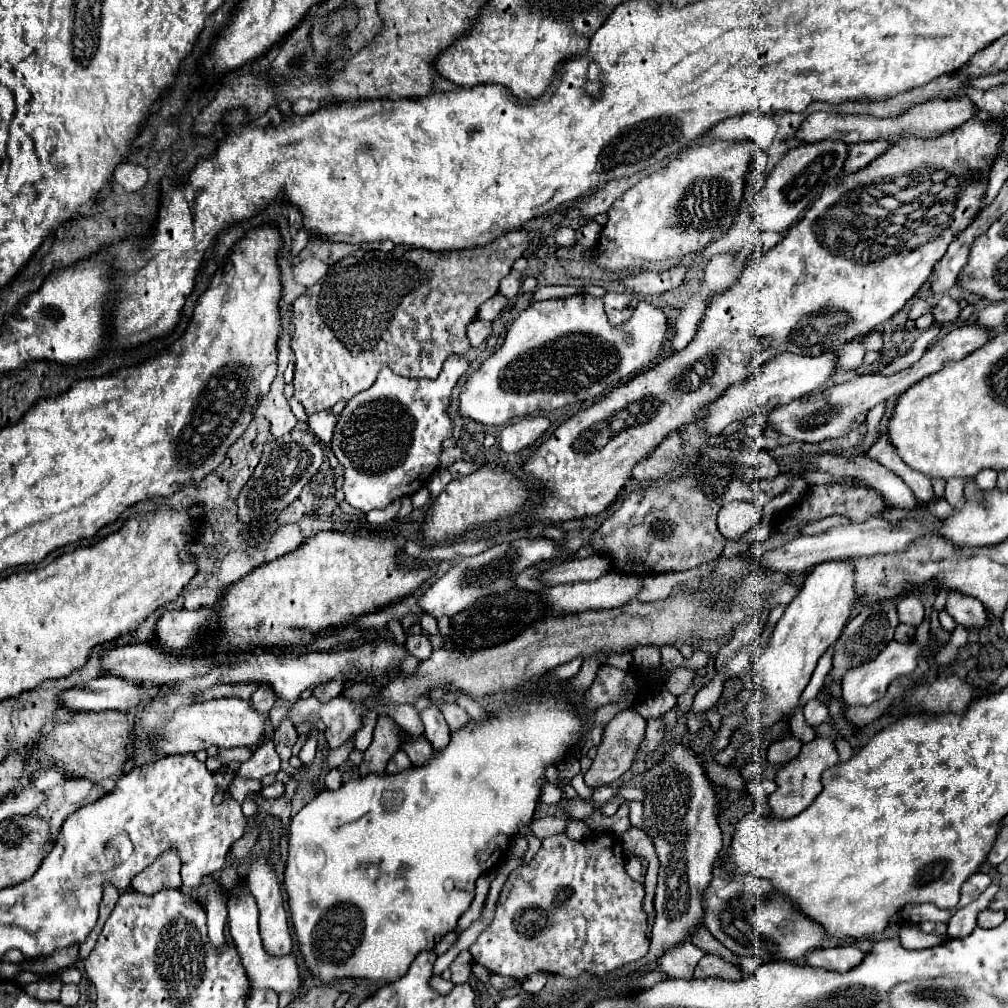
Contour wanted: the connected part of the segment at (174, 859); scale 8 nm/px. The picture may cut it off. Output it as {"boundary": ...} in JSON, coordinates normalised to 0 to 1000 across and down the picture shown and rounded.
{"boundary":[[[173,843],[161,847],[147,861],[137,865],[131,873],[131,881],[141,887],[155,887],[161,881],[179,881],[179,855]]]}

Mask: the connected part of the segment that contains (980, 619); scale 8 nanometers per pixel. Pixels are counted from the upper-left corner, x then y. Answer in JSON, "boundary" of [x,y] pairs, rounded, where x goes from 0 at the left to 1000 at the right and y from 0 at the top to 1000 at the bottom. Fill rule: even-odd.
{"boundary":[[[940,587],[938,607],[948,615],[950,621],[956,621],[962,625],[980,621],[982,617],[976,599],[970,593],[964,593],[952,587]]]}

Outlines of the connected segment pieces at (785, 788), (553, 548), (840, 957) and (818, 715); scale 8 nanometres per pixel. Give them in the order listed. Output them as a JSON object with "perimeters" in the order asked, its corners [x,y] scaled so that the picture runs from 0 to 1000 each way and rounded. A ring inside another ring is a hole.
{"perimeters":[[[[812,730],[808,732],[806,736],[798,738],[794,748],[784,754],[782,758],[778,758],[776,764],[772,764],[770,768],[770,778],[772,778],[772,784],[768,788],[764,788],[764,804],[768,810],[772,812],[782,812],[782,810],[790,810],[794,808],[794,804],[798,804],[808,792],[810,788],[815,784],[815,778],[813,778],[813,770],[819,762],[825,762],[831,758],[831,744],[829,744],[829,730]]],[[[516,534],[516,536],[508,536],[508,538],[498,538],[478,550],[456,554],[452,560],[448,560],[448,563],[438,573],[435,573],[415,593],[415,599],[421,609],[431,611],[433,615],[437,611],[450,611],[450,609],[460,607],[466,601],[470,601],[476,593],[508,585],[510,573],[516,567],[520,567],[522,563],[530,562],[536,556],[550,556],[556,550],[558,550],[558,544],[550,536],[544,536],[544,534]]],[[[829,938],[829,940],[817,940],[808,942],[802,946],[802,956],[808,960],[817,960],[823,964],[841,964],[849,960],[857,952],[859,944],[851,938]]],[[[802,694],[798,700],[796,700],[796,708],[798,708],[798,714],[800,718],[804,720],[813,720],[817,716],[817,712],[821,710],[821,702],[812,694]]]]}

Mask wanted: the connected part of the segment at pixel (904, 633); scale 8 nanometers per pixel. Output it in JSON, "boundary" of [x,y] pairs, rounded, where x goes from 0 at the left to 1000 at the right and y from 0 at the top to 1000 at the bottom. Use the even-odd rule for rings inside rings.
{"boundary":[[[891,619],[889,629],[887,629],[887,635],[891,635],[891,637],[905,637],[907,635],[907,629],[909,629],[909,621]]]}

